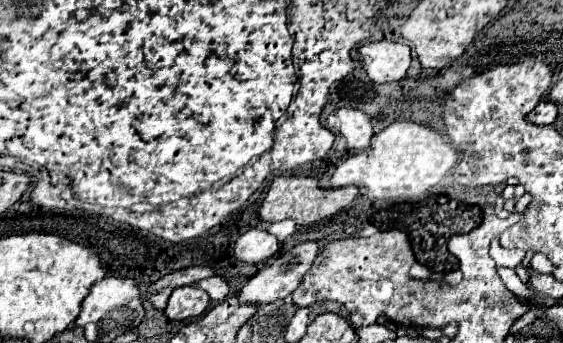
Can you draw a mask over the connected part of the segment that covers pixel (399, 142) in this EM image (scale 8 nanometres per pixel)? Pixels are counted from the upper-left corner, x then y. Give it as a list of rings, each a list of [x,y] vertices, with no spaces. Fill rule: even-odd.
[[[394,122],[374,138],[368,150],[344,160],[330,178],[330,184],[332,188],[354,184],[378,200],[420,200],[430,186],[436,186],[456,162],[458,150],[452,148],[436,130],[416,122]]]

